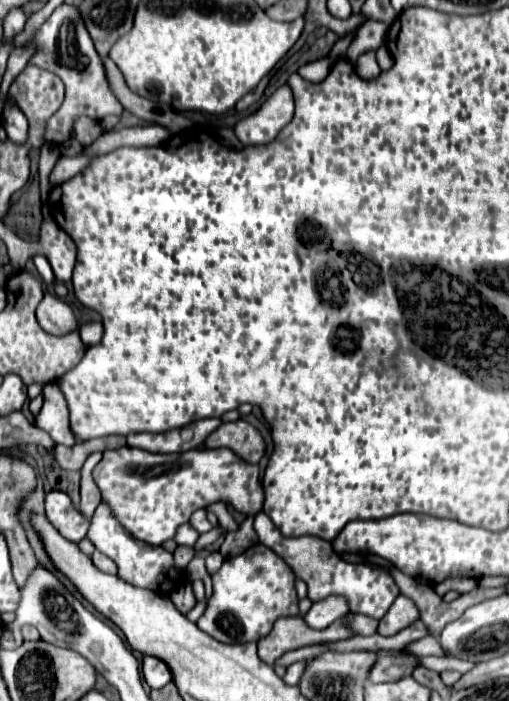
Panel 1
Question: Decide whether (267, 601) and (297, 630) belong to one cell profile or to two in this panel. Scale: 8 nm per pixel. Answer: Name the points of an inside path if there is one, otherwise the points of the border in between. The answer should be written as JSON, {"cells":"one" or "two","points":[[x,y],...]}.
{"cells":"two","points":[[256,643],[262,637],[270,634],[274,623],[278,619],[295,616],[303,618]]}

